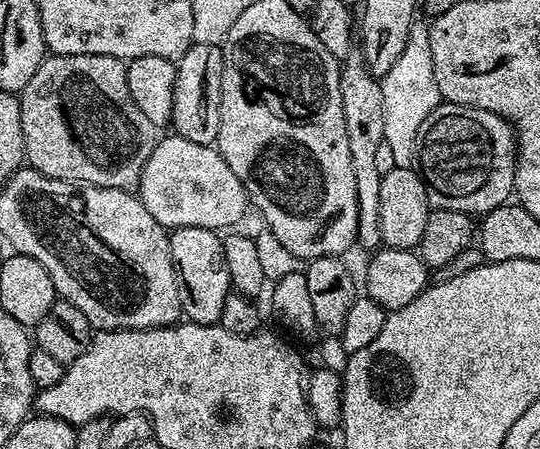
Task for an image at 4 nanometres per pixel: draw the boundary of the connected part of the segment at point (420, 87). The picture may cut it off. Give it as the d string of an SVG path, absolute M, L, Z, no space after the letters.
M414 20L403 47L403 55L395 59L391 71L380 78L383 91L383 135L387 147L391 147L391 156L395 158L398 169L414 168L417 160L417 136L419 126L435 107L442 104L443 98L435 83L435 63L431 63L431 39L429 25Z

